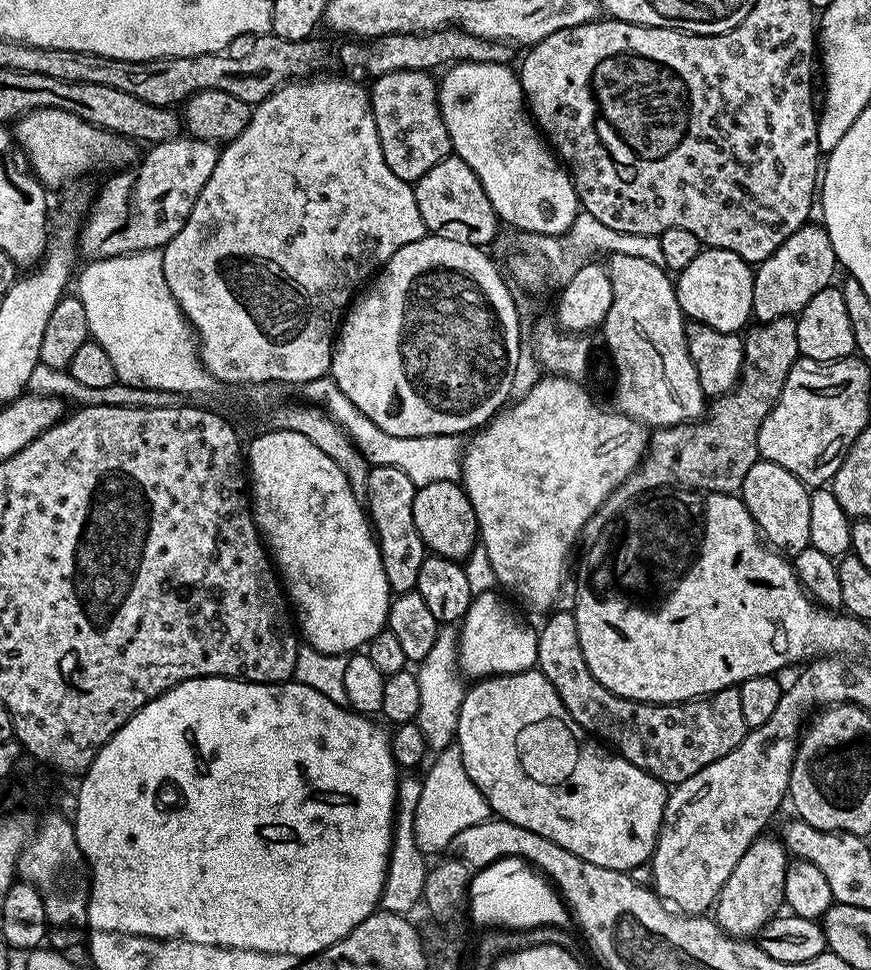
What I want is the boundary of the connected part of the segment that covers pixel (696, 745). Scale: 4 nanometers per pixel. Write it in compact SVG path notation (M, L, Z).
M571 611L555 612L547 617L549 620L545 622L544 629L541 627L538 632L538 671L548 679L550 686L554 686L558 698L562 698L562 706L566 706L570 718L574 718L585 733L607 742L619 755L658 778L665 786L675 786L686 782L686 778L694 778L694 774L706 770L710 762L718 762L718 758L730 754L730 750L739 746L748 735L750 730L746 726L746 718L742 718L740 689L736 686L713 692L710 696L686 700L682 704L647 704L641 700L627 700L606 690L606 686L590 674L590 666L586 666L586 658L582 658L575 615Z

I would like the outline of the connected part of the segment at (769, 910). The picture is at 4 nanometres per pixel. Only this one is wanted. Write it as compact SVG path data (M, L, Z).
M768 834L760 836L750 846L750 850L742 854L738 866L734 866L730 878L726 878L726 886L722 886L716 899L715 922L730 937L752 938L763 933L766 922L773 920L785 907L784 887L790 853L783 843L776 841L775 844L770 836Z

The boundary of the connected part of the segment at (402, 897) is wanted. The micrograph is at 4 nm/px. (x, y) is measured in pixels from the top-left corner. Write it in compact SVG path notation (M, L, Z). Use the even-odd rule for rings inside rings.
M403 775L397 781L396 797L397 812L394 817L391 857L388 859L387 877L384 879L381 907L388 912L405 915L411 913L411 909L421 901L425 886L425 874L428 869L426 854L417 844L413 836L414 811L421 797L422 782L415 775Z

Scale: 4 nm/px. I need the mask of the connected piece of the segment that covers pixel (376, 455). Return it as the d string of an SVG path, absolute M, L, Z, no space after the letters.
M331 378L312 380L303 385L305 401L311 402L326 410L332 420L355 443L368 463L372 466L394 466L410 478L417 486L430 482L459 481L462 476L462 440L460 436L423 436L422 438L398 438L394 434L386 434L372 420L364 419L362 410L342 394L336 381Z

